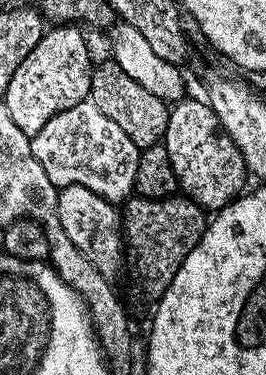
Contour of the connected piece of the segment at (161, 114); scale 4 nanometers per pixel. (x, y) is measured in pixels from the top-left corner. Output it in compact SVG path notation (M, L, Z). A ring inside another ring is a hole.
M111 60L97 65L92 72L90 80L90 100L102 112L102 116L110 116L130 140L138 147L155 146L163 139L168 123L169 103L158 100L158 96L153 96L147 88L142 88L138 80L130 80L122 68Z

